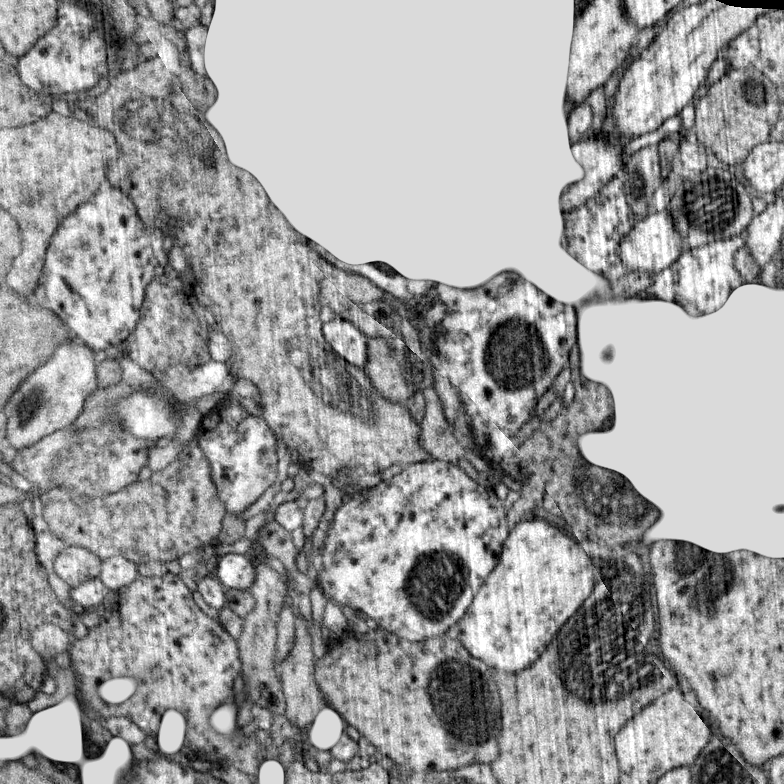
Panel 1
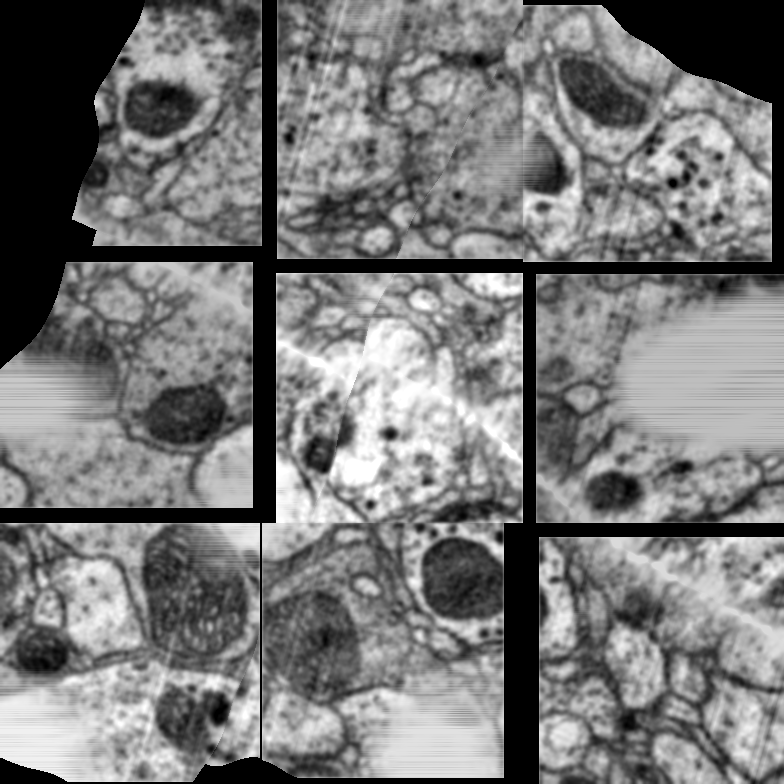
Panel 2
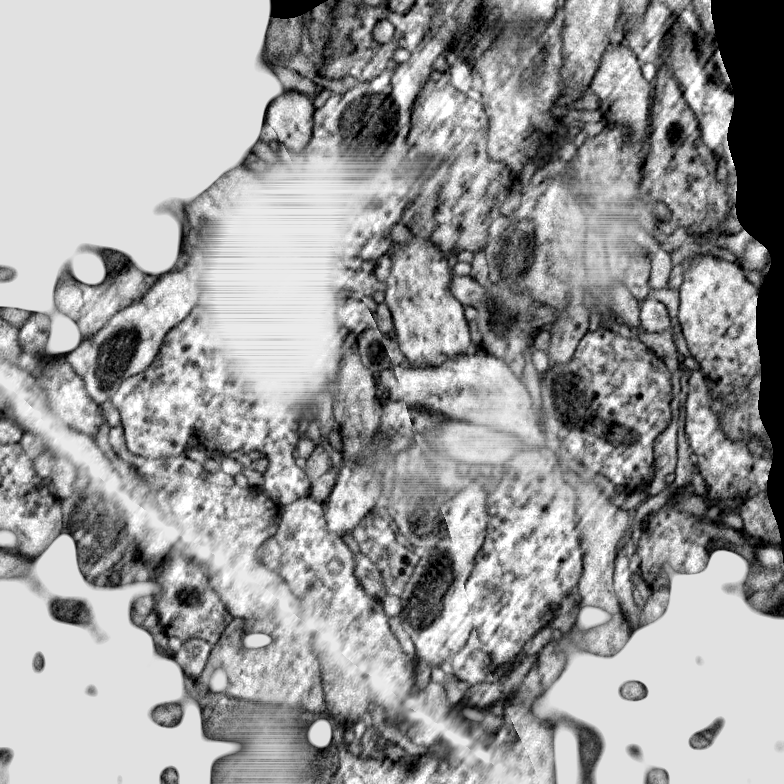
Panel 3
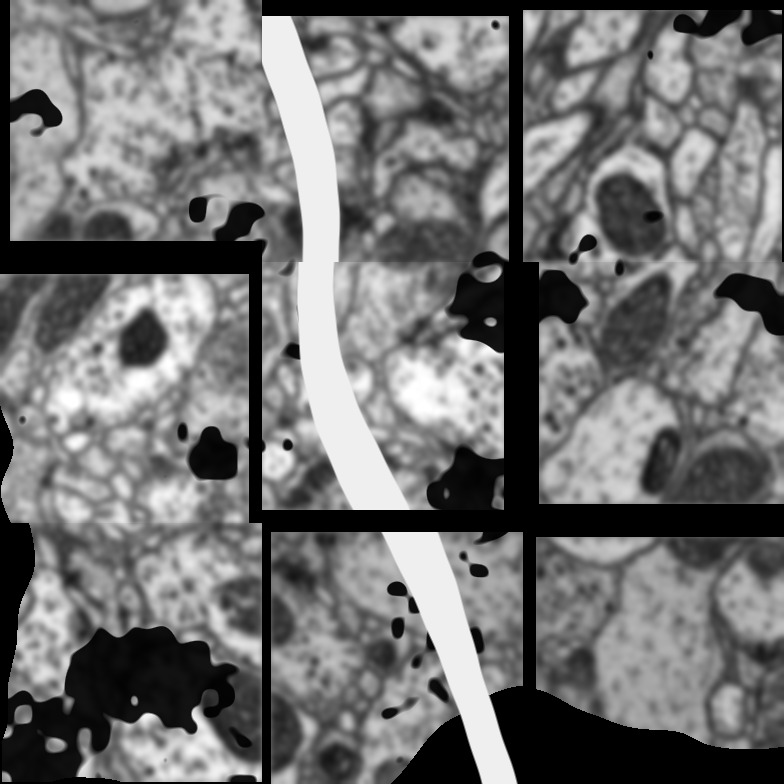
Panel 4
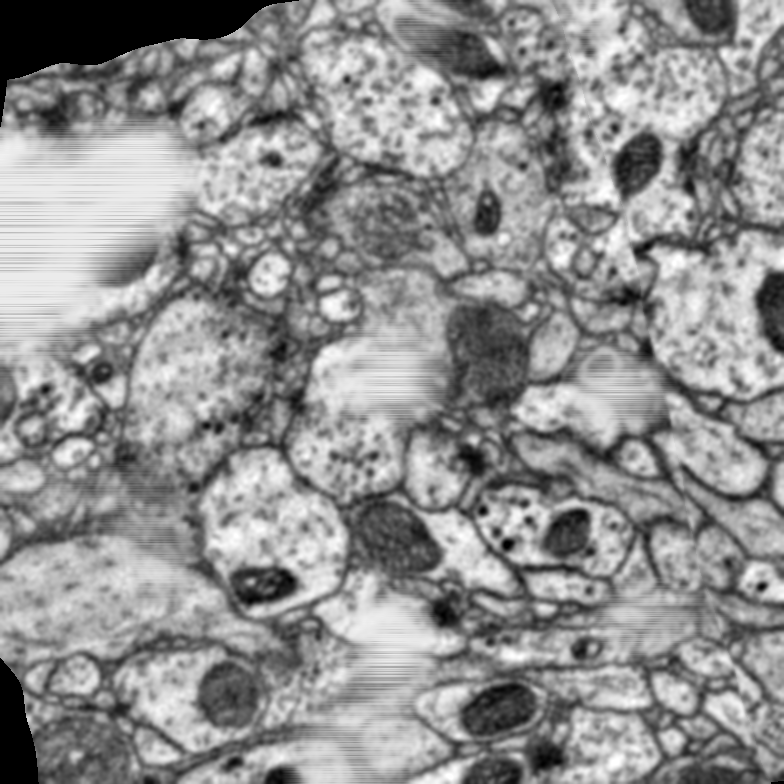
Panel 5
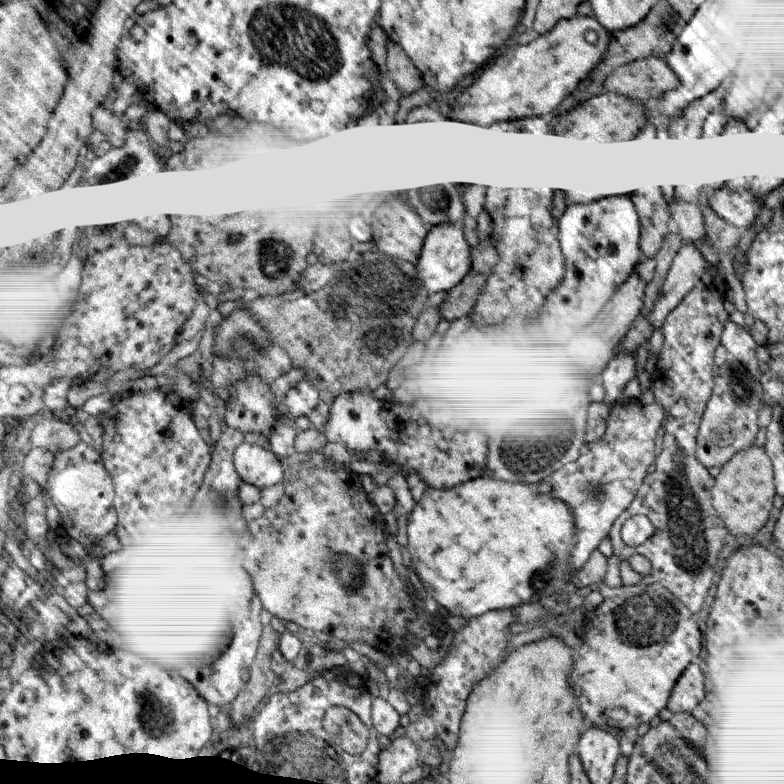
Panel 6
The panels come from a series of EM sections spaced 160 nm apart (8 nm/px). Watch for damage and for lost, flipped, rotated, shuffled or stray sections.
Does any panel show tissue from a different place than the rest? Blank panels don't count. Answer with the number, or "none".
3

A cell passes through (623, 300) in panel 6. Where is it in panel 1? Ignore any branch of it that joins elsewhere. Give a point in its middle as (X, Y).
(656, 244)

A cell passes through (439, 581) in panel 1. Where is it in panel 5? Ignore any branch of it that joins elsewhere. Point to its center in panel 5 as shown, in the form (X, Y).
(348, 439)

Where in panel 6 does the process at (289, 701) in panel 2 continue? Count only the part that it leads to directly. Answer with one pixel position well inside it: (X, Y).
(745, 488)

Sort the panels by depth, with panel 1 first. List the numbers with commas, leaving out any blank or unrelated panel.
1, 2, 4, 5, 6

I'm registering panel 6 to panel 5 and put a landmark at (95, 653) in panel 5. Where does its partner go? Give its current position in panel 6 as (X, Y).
(580, 731)

